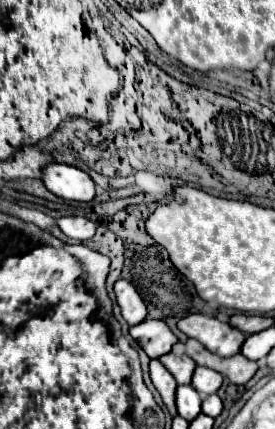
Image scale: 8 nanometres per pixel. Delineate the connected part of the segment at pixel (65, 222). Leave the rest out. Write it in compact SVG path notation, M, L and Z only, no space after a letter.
M61 217L57 225L69 239L75 241L89 241L97 229L97 225L85 217Z

